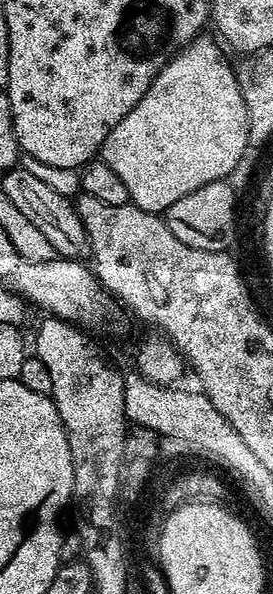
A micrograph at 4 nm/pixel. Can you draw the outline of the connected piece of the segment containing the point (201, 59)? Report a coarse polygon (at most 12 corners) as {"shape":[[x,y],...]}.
{"shape":[[185,44],[104,139],[163,213],[249,151],[221,45]]}

